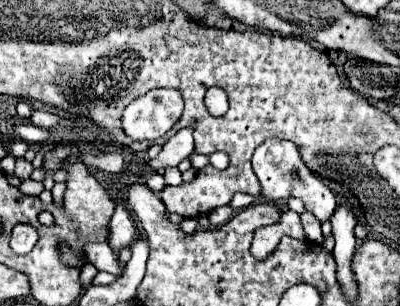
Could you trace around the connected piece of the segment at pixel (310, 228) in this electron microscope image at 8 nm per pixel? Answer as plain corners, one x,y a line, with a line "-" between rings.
303,212
301,214
301,224
305,228
305,234
307,234
308,240
322,245
324,235
321,230
321,224
316,218
311,216
311,212

